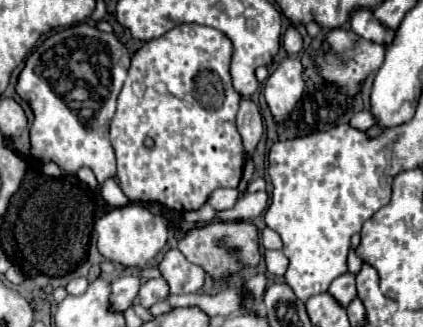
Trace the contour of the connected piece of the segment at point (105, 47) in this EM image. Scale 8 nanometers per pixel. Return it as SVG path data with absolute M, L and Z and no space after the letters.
M79 23L47 37L29 55L17 81L19 97L27 99L35 115L33 125L29 129L31 155L43 163L47 163L49 159L67 173L77 173L83 165L87 165L95 173L99 187L107 179L113 179L117 171L117 163L115 163L113 147L109 143L109 123L111 123L111 117L115 115L117 95L127 77L129 61L131 61L129 51L113 33L103 33L89 23Z

